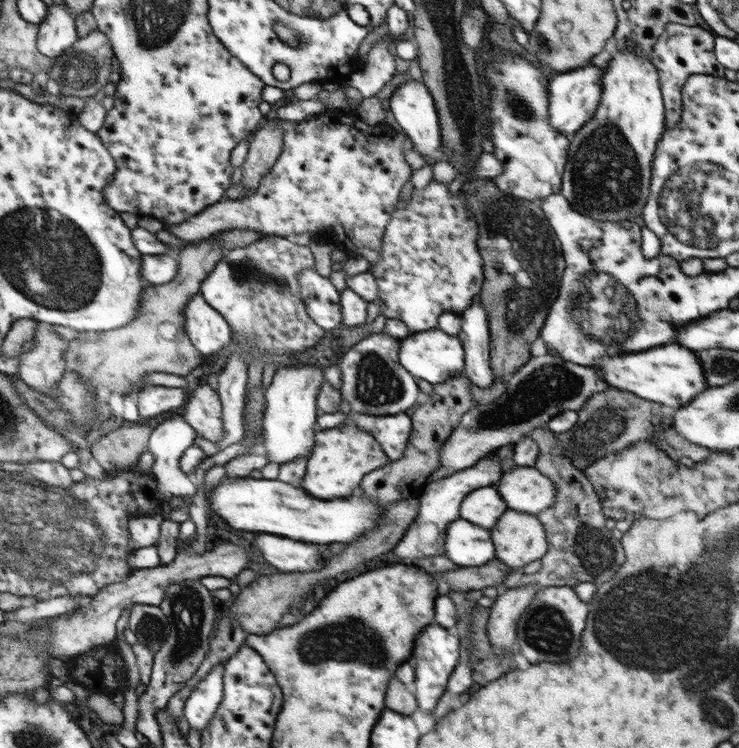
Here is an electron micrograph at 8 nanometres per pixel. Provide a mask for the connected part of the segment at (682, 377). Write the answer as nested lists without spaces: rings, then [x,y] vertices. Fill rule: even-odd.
[[[674,342],[662,348],[604,357],[594,365],[594,369],[600,372],[602,380],[608,380],[610,387],[630,391],[640,398],[658,402],[675,410],[692,402],[696,395],[708,389],[706,372],[702,372],[698,362],[700,358],[696,358],[694,354],[697,353],[688,348],[682,348]]]

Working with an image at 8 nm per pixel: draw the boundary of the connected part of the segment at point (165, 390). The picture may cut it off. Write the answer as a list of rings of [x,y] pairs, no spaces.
[[[146,384],[139,392],[139,407],[144,419],[156,418],[172,410],[178,412],[185,402],[186,392],[183,388]]]

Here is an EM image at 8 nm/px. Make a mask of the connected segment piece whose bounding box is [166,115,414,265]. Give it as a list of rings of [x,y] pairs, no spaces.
[[[346,115],[334,118],[328,126],[310,126],[310,122],[306,122],[304,144],[305,122],[282,122],[282,119],[278,119],[283,133],[283,152],[272,170],[260,179],[260,186],[252,195],[244,199],[226,198],[220,203],[204,208],[203,212],[190,216],[182,224],[166,226],[170,237],[195,242],[232,228],[248,228],[262,232],[263,235],[290,237],[308,232],[317,238],[330,238],[339,250],[347,253],[349,257],[362,256],[371,265],[376,264],[383,252],[387,227],[398,207],[400,192],[414,170],[410,168],[405,155],[413,149],[413,145],[406,134],[396,131],[386,123],[368,125],[362,119]]]

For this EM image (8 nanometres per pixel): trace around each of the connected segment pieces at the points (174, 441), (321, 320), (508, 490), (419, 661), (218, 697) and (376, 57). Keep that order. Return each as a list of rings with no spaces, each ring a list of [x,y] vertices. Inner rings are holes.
[[[176,414],[174,418],[166,420],[162,423],[160,428],[156,428],[150,439],[150,452],[156,454],[156,465],[153,468],[153,476],[157,478],[157,486],[159,489],[159,498],[163,505],[160,514],[163,514],[166,518],[173,511],[171,503],[173,499],[188,497],[190,500],[195,496],[196,486],[190,482],[188,475],[180,469],[180,458],[184,451],[194,445],[194,438],[196,438],[196,432],[186,420],[184,420],[182,414]]]
[[[306,268],[299,275],[301,291],[308,315],[328,330],[336,330],[342,324],[342,309],[340,309],[340,293],[329,279],[320,276],[318,272]]]
[[[518,466],[502,473],[498,489],[507,508],[537,516],[555,504],[555,485],[536,467]]]
[[[437,623],[430,624],[420,632],[419,638],[416,638],[414,654],[411,657],[416,660],[415,679],[411,689],[416,696],[418,708],[424,714],[434,717],[436,706],[448,692],[450,674],[454,674],[455,668],[459,666],[462,657],[462,640],[454,628],[444,628]]]
[[[222,661],[212,667],[210,673],[196,683],[196,687],[186,699],[183,715],[187,718],[190,728],[202,732],[208,727],[211,719],[215,718],[216,710],[222,700],[224,664]]]
[[[380,40],[370,48],[366,68],[350,76],[344,86],[357,88],[363,98],[376,96],[380,90],[396,75],[396,59],[392,44]]]

